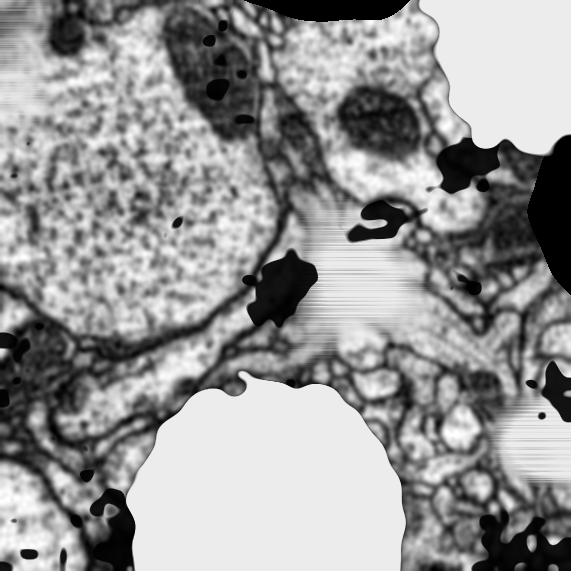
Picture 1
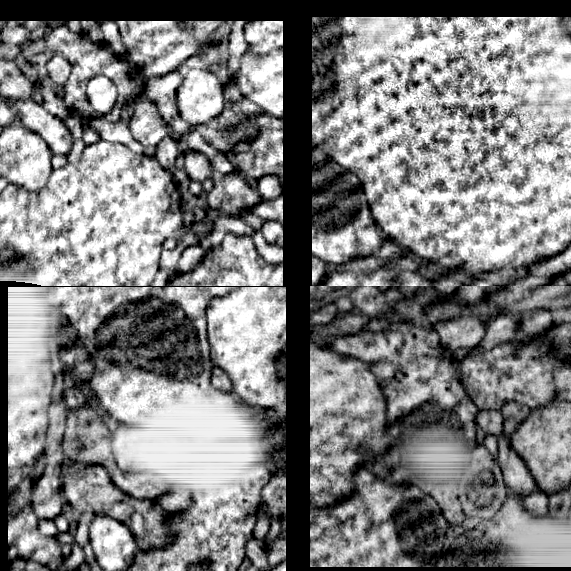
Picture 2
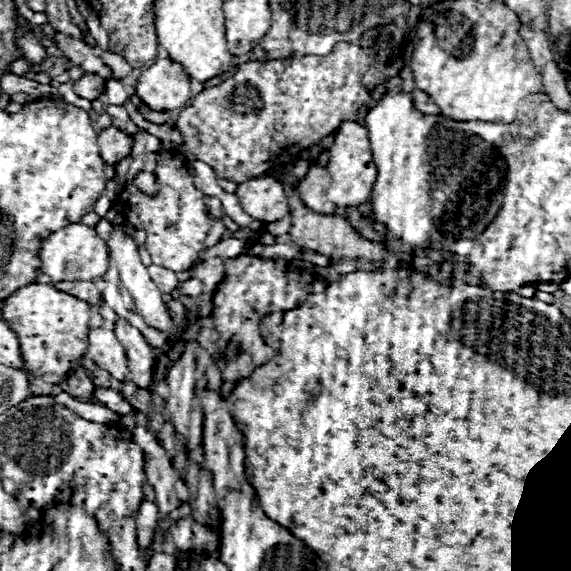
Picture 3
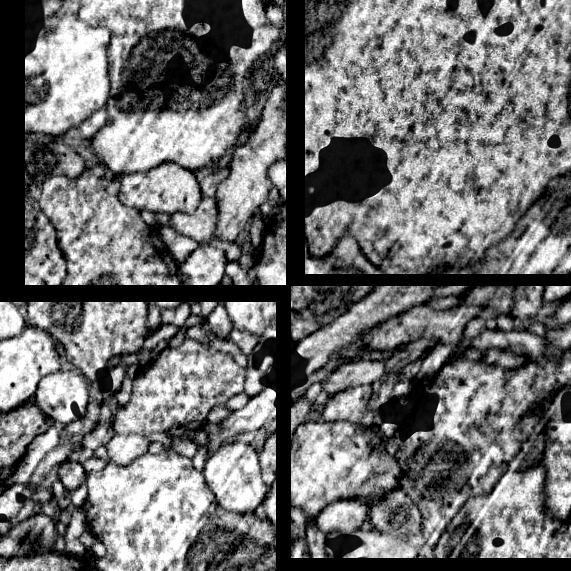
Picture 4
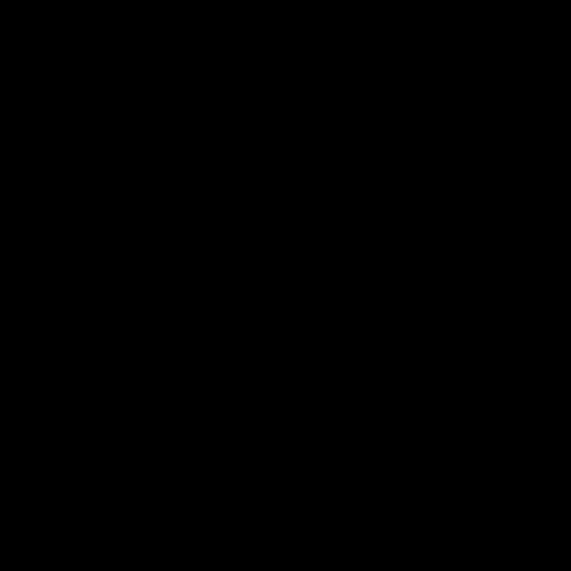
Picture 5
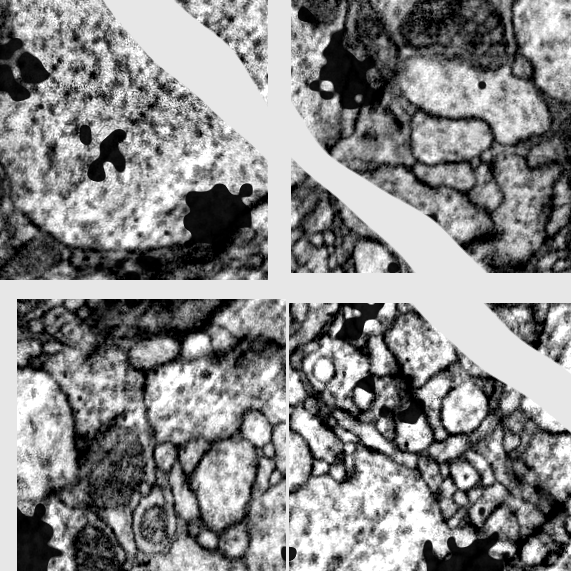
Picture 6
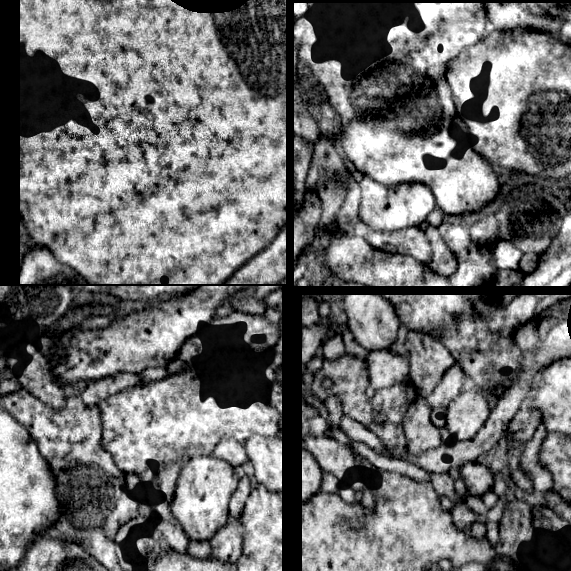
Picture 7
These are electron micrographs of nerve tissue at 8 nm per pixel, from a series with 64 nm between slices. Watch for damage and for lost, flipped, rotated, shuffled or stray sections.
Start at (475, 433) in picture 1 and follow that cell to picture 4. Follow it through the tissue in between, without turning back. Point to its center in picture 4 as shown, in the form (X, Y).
(62, 396)

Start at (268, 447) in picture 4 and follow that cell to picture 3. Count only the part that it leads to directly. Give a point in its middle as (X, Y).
(86, 289)

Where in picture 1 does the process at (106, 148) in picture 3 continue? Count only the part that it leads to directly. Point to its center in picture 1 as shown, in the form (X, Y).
(418, 448)

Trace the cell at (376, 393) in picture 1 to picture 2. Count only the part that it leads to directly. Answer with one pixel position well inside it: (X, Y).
(112, 38)

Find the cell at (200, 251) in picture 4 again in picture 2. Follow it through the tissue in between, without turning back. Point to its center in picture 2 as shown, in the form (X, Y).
(114, 546)

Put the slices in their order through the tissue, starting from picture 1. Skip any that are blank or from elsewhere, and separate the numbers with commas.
1, 7, 6, 2, 3, 4

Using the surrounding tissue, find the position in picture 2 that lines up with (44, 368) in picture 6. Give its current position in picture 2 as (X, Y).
(356, 352)

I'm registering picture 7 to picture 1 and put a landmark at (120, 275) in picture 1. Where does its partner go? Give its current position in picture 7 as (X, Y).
(145, 226)

